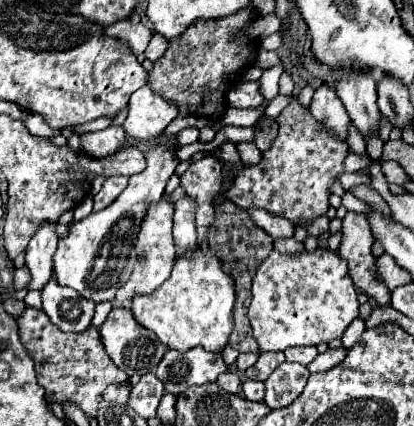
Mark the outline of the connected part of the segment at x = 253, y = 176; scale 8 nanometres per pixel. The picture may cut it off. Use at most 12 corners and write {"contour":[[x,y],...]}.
{"contour":[[292,93],[262,161],[224,191],[294,227],[330,209],[348,143]]}

